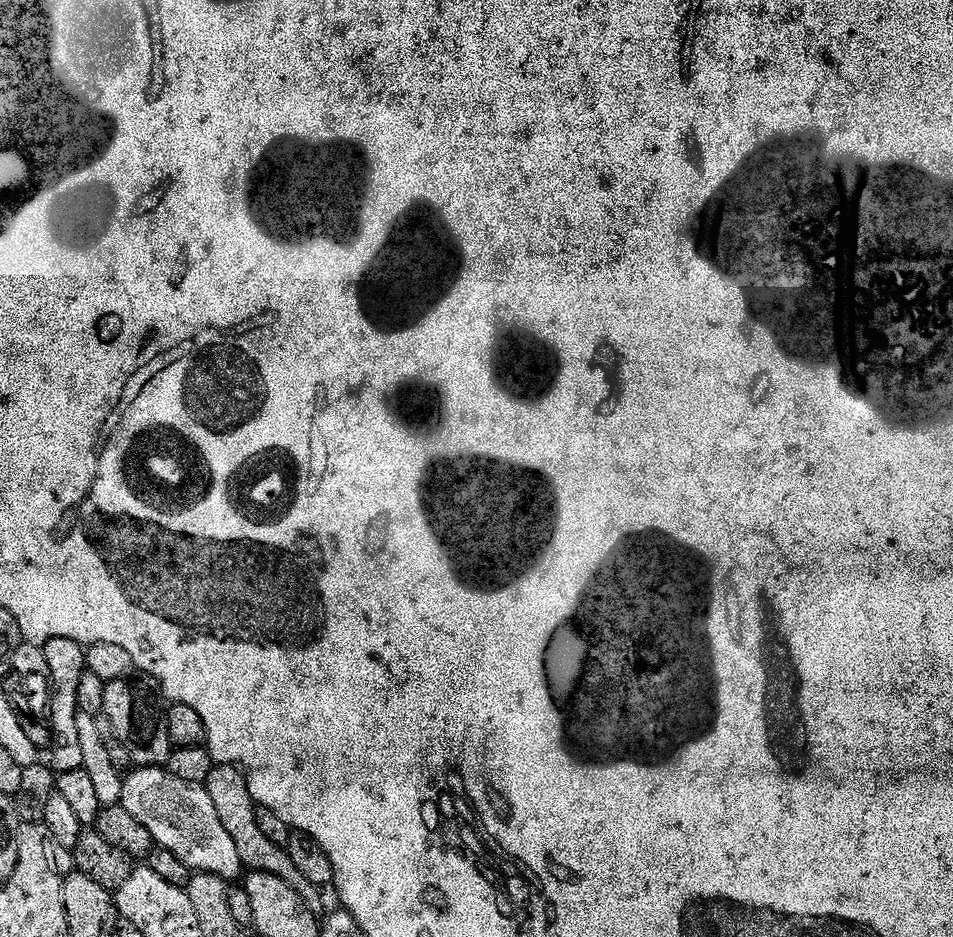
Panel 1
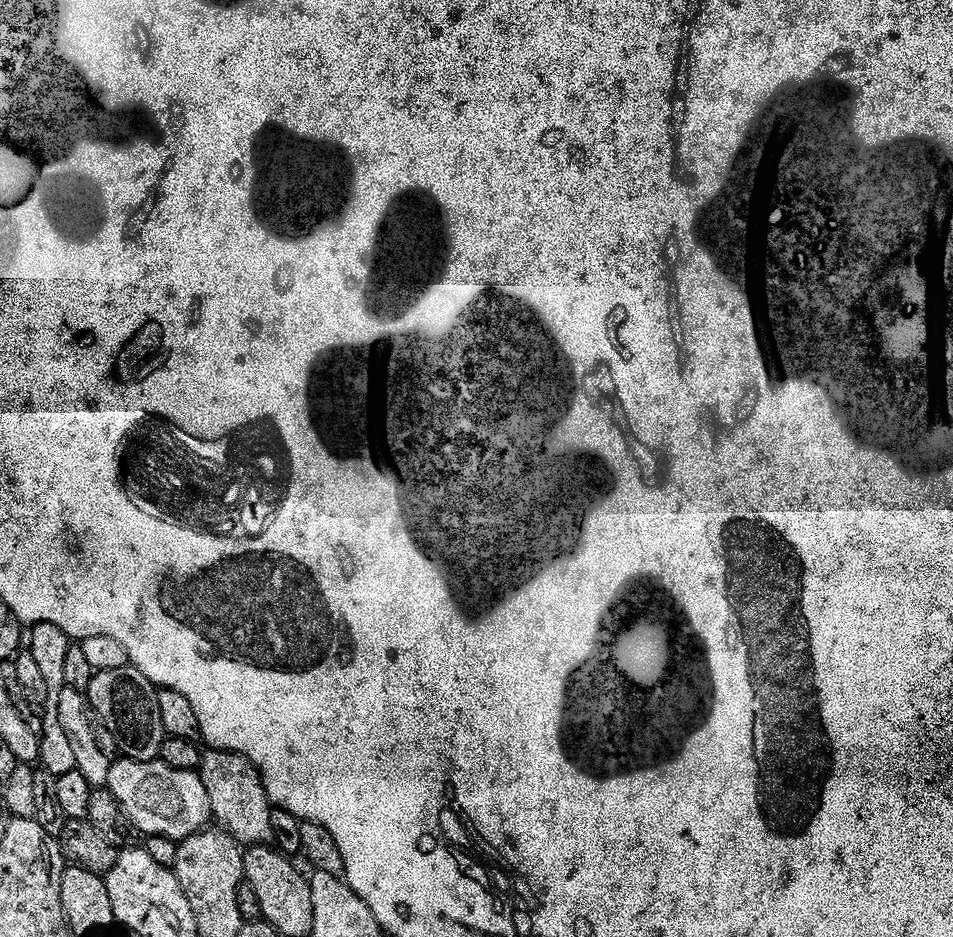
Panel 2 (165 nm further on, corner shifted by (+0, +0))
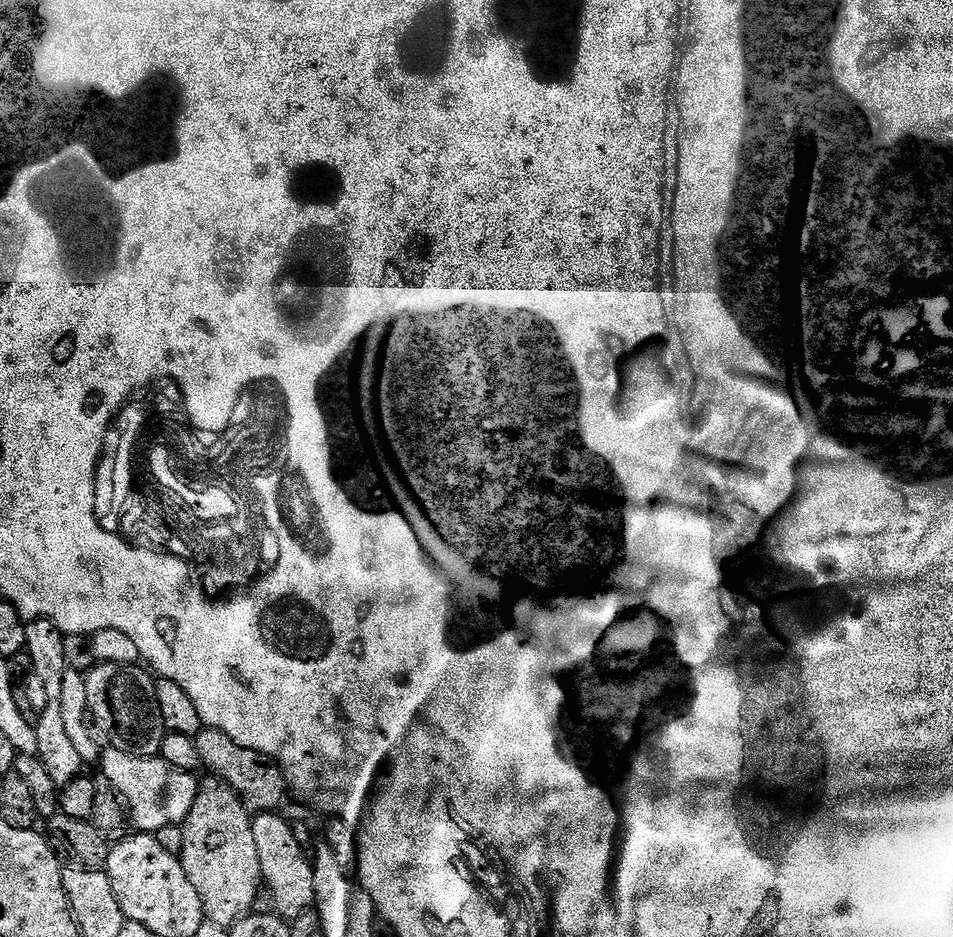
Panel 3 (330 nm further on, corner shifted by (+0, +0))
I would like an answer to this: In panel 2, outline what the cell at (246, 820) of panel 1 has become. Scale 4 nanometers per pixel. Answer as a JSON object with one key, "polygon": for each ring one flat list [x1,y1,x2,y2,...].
{"polygon":[[207,749,202,755,199,766,199,774,206,786,207,796,210,798,213,819,225,828,242,846,265,847,274,842,273,827,270,821,273,804,265,790,264,780,260,771,244,756,236,752,218,751]]}

